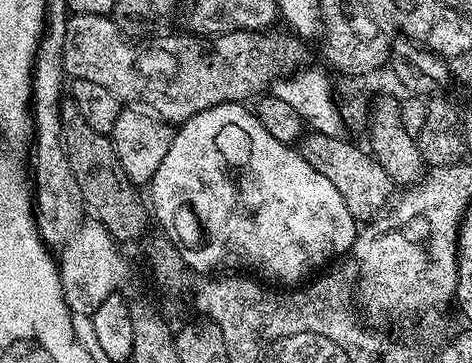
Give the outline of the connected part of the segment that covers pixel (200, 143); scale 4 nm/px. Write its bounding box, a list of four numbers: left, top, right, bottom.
[150,102,358,285]

